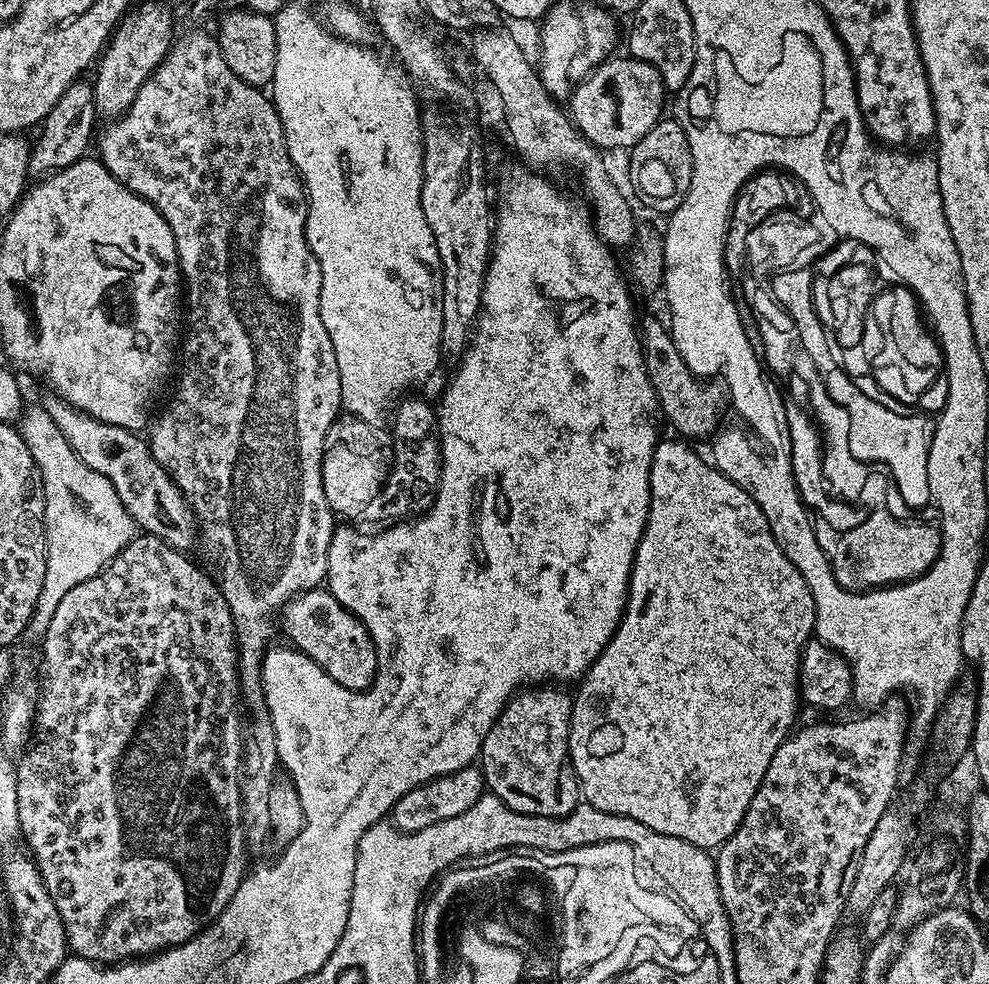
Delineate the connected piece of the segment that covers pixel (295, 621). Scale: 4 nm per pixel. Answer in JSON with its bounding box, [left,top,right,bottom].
[278,587,376,692]

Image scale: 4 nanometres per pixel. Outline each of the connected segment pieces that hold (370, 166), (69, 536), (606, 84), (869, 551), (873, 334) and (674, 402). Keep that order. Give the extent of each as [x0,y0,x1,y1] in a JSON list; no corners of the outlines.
[[270,2,444,426],[18,406,138,638],[566,54,666,150],[796,500,942,590],[860,286,938,402],[638,316,726,437]]

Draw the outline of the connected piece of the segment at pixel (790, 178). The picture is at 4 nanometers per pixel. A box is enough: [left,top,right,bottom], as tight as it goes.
[720,163,820,252]

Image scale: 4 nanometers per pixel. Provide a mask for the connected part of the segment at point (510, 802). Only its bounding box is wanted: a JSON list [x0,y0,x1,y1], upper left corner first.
[478,686,581,816]

